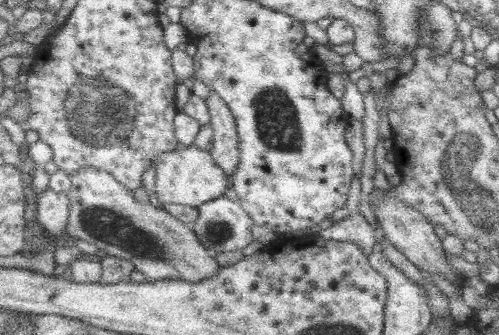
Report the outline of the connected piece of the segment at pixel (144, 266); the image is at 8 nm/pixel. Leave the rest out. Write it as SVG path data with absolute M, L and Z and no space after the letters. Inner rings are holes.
M85 168L69 176L72 185L67 192L70 198L70 223L66 226L66 234L77 239L95 244L99 249L111 256L131 261L149 281L186 280L199 282L211 279L220 272L214 253L201 244L197 233L191 225L187 225L163 207L153 206L137 200L134 192L121 184L116 177L99 168Z

